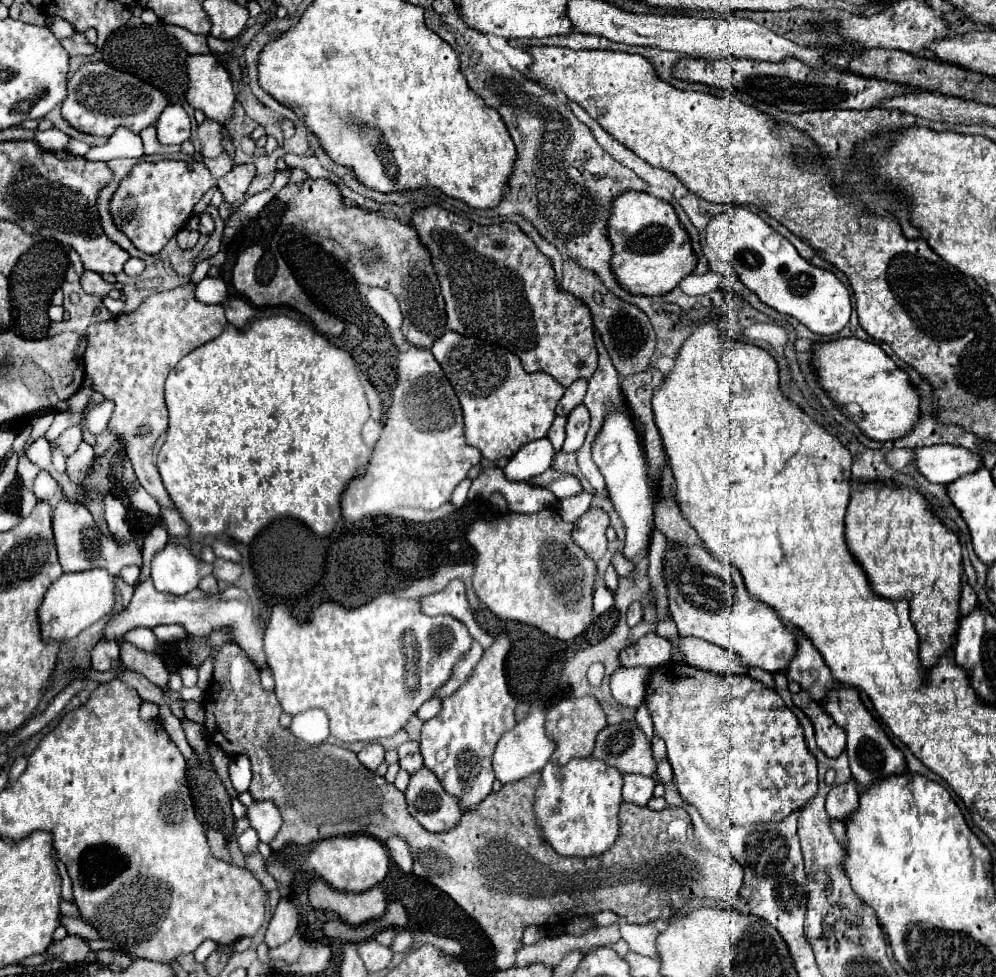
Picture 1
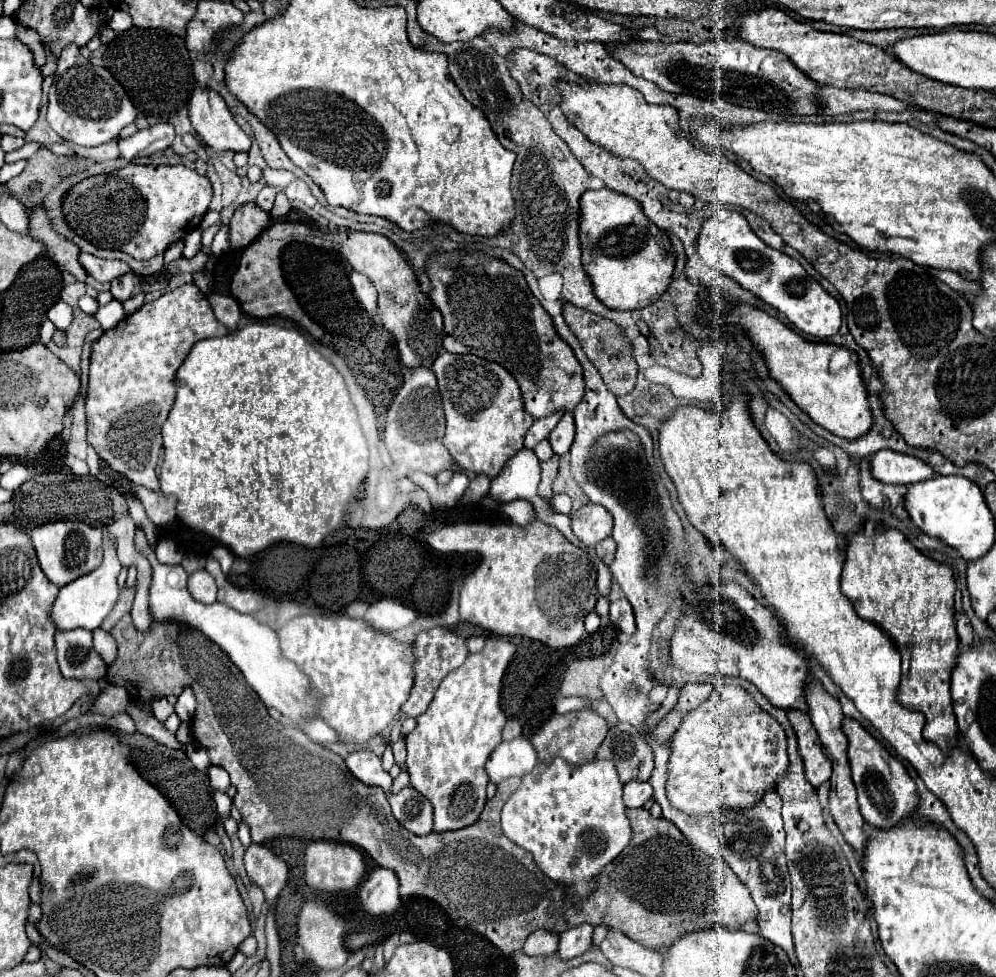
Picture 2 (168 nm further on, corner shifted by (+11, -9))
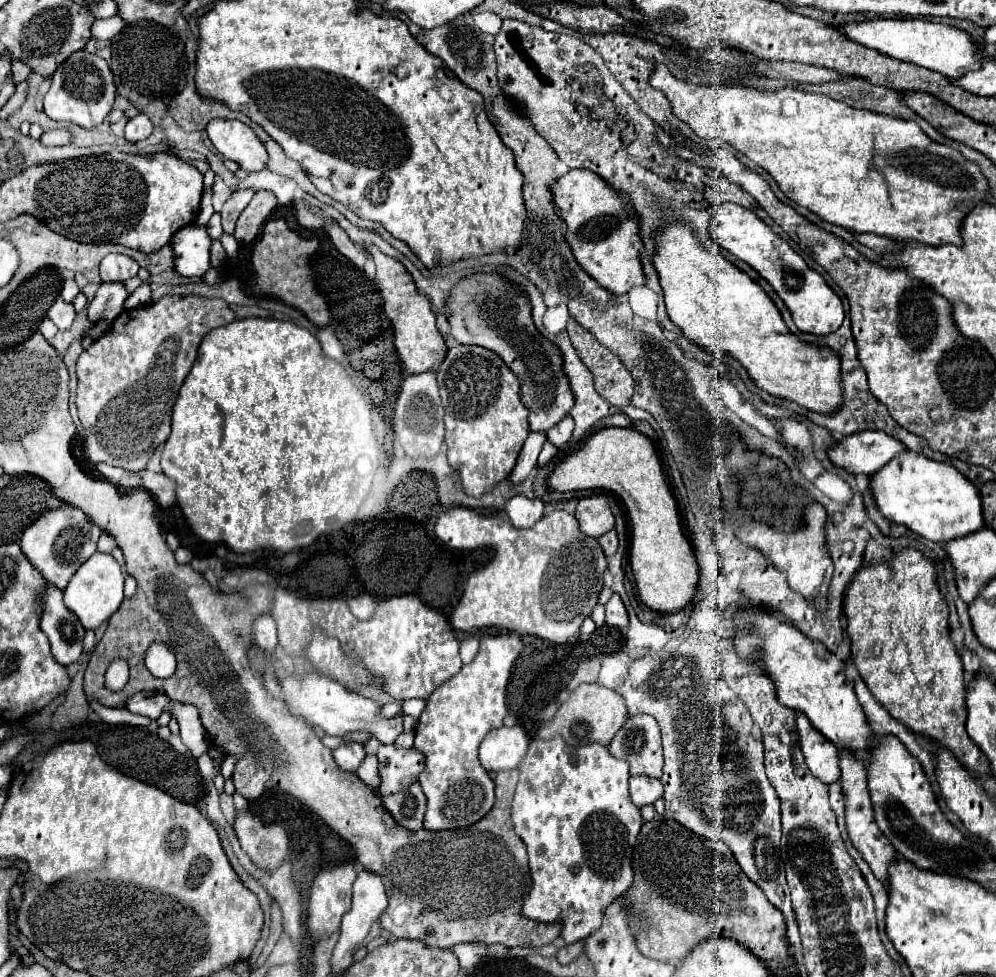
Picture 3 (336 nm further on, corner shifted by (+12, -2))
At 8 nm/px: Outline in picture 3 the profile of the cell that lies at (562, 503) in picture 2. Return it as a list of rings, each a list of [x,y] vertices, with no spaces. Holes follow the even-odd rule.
[[[514,496],[506,502],[506,514],[510,516],[512,524],[516,528],[530,528],[542,518],[544,502],[540,498],[526,498],[526,496]]]

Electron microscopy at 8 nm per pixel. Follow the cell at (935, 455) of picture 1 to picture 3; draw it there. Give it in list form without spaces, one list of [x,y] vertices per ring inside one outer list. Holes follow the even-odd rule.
[[[864,430],[836,440],[828,446],[828,456],[834,466],[850,474],[874,474],[888,464],[904,444],[880,430]]]

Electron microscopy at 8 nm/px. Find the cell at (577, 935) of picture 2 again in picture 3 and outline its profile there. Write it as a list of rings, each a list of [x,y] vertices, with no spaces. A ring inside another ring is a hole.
[[[560,736],[550,740],[534,738],[520,764],[520,780],[512,802],[512,822],[516,834],[528,848],[532,876],[532,888],[522,900],[522,912],[534,922],[560,922],[560,938],[566,944],[584,940],[600,930],[604,910],[632,886],[632,852],[644,820],[640,808],[632,804],[628,794],[628,768],[628,762],[614,758],[602,744],[574,748]]]

